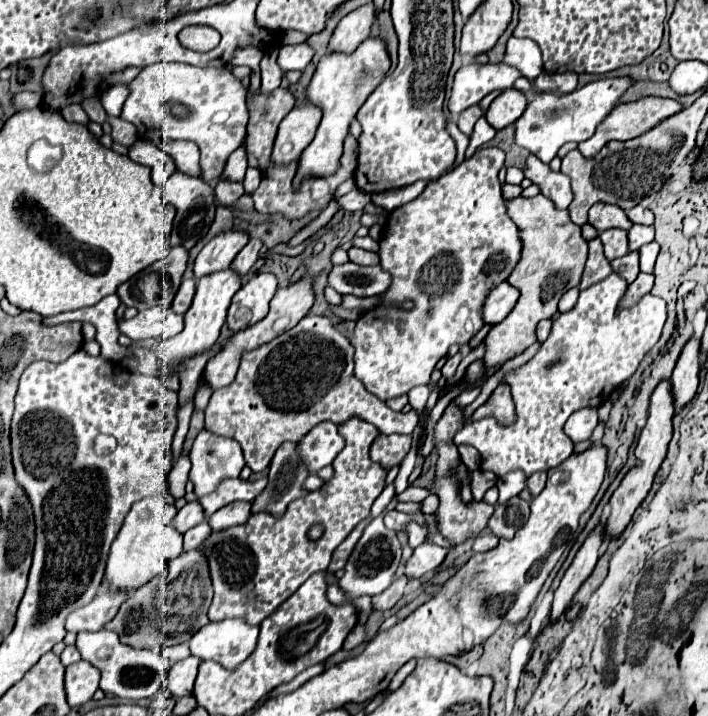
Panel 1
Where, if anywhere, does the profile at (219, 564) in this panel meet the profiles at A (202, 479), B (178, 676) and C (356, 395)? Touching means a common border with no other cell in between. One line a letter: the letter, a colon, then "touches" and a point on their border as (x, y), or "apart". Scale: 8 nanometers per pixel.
A: apart
B: apart
C: touches (362, 419)

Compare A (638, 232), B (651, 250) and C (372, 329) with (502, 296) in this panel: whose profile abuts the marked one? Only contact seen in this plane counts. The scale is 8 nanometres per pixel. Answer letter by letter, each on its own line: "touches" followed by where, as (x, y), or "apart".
A: apart
B: apart
C: touches (487, 299)

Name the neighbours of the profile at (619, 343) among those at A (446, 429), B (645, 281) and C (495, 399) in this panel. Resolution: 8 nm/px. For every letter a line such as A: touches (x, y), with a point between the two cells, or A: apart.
A: touches (459, 431)
B: touches (631, 305)
C: touches (494, 417)

